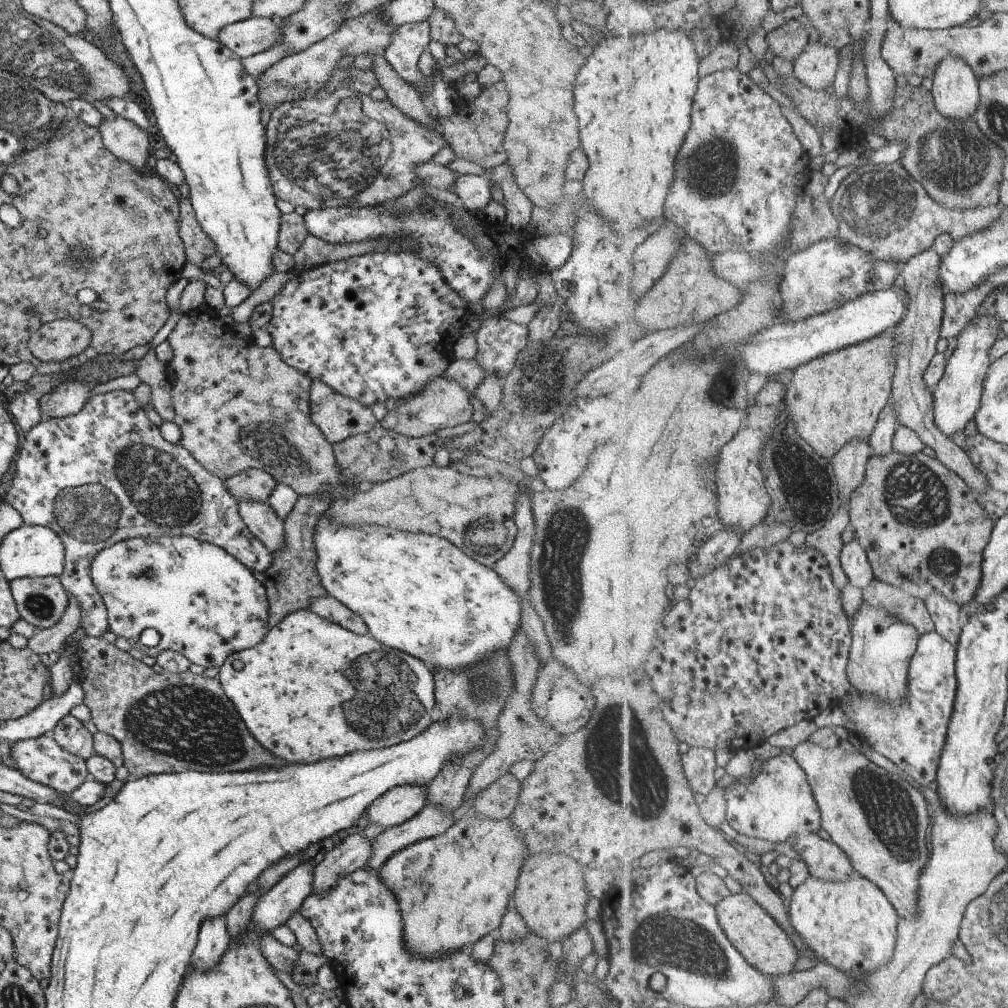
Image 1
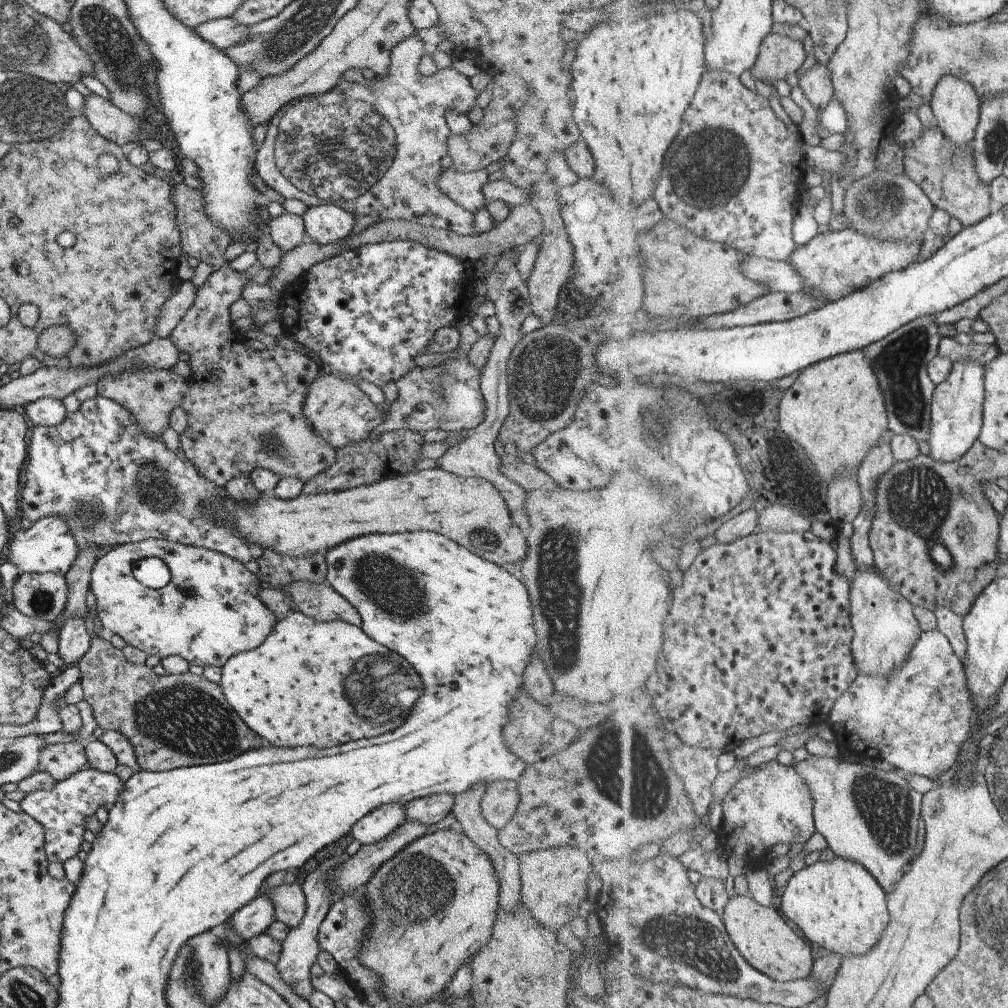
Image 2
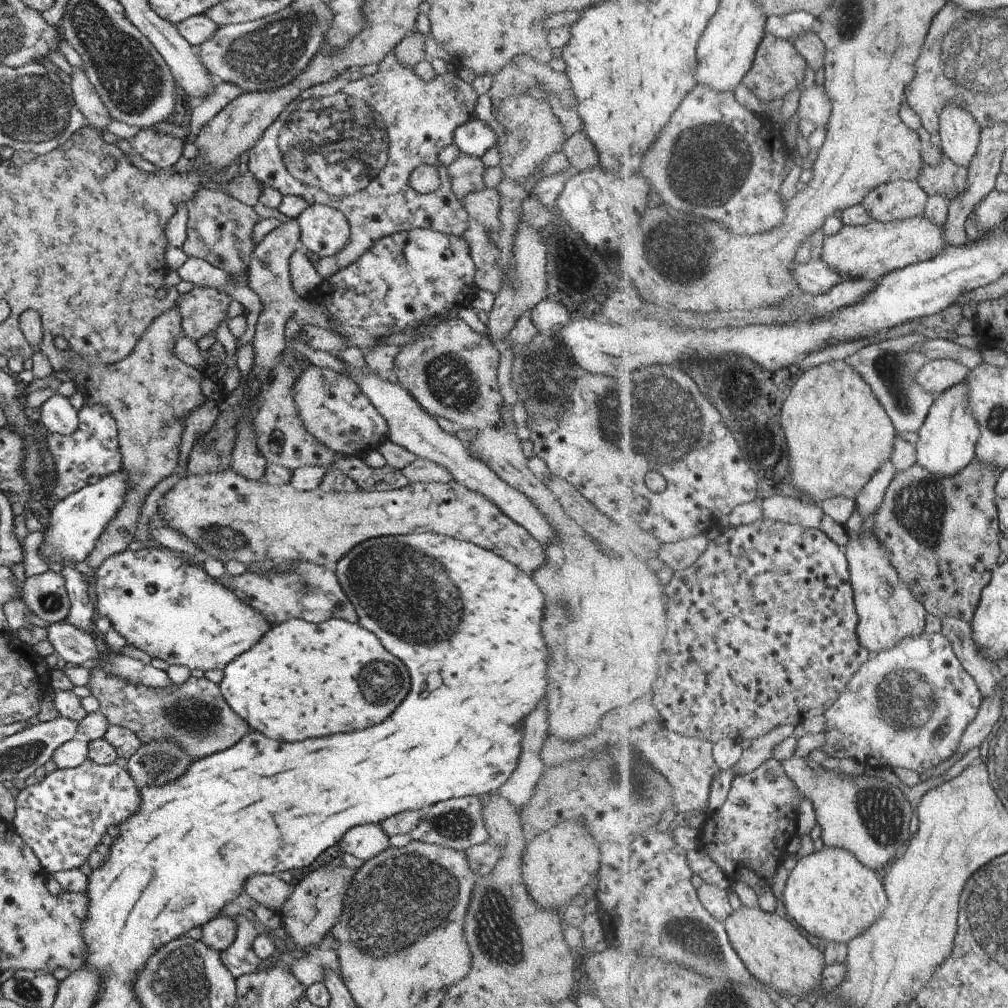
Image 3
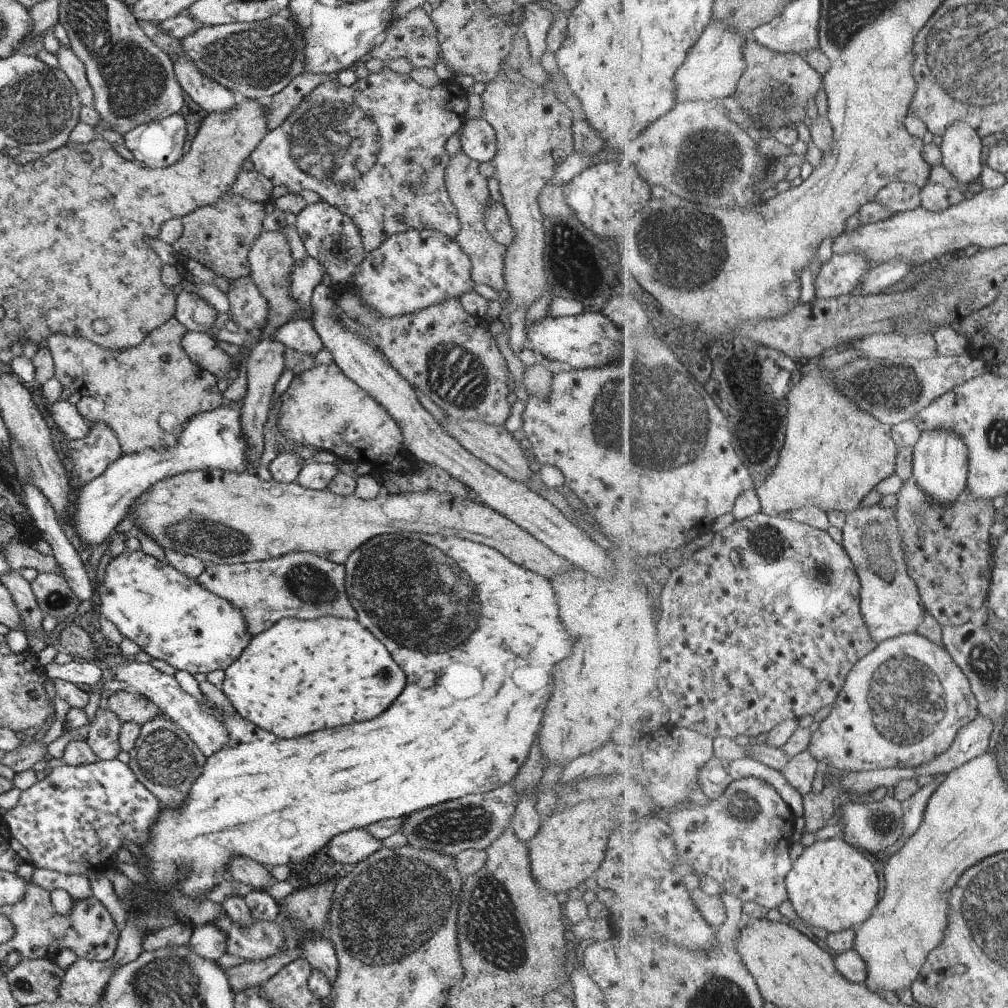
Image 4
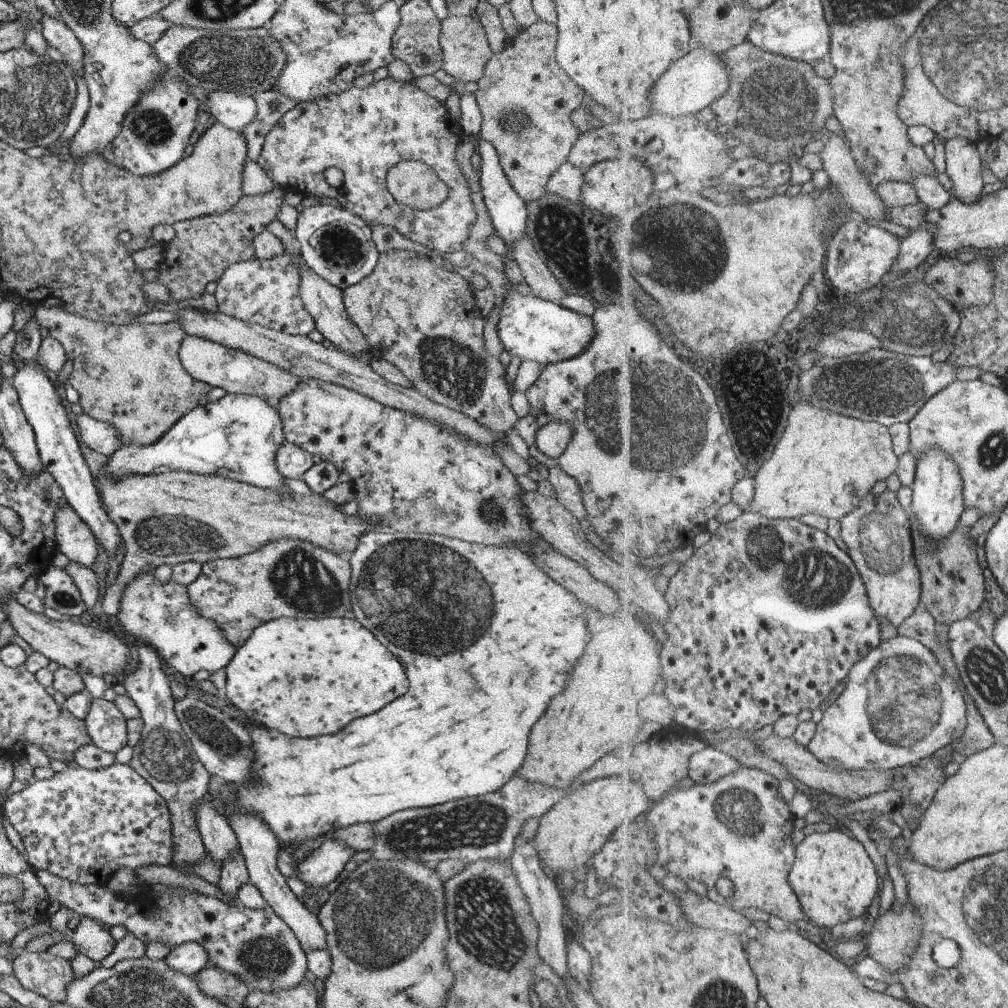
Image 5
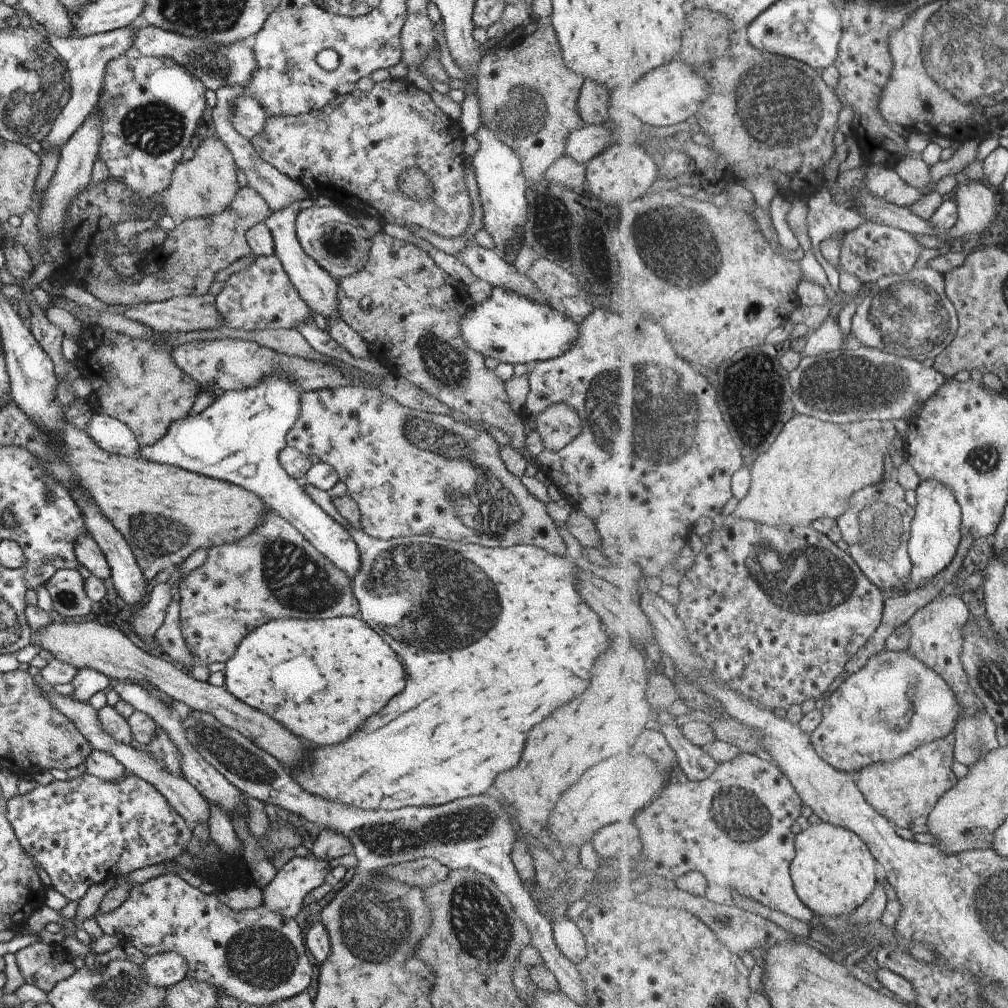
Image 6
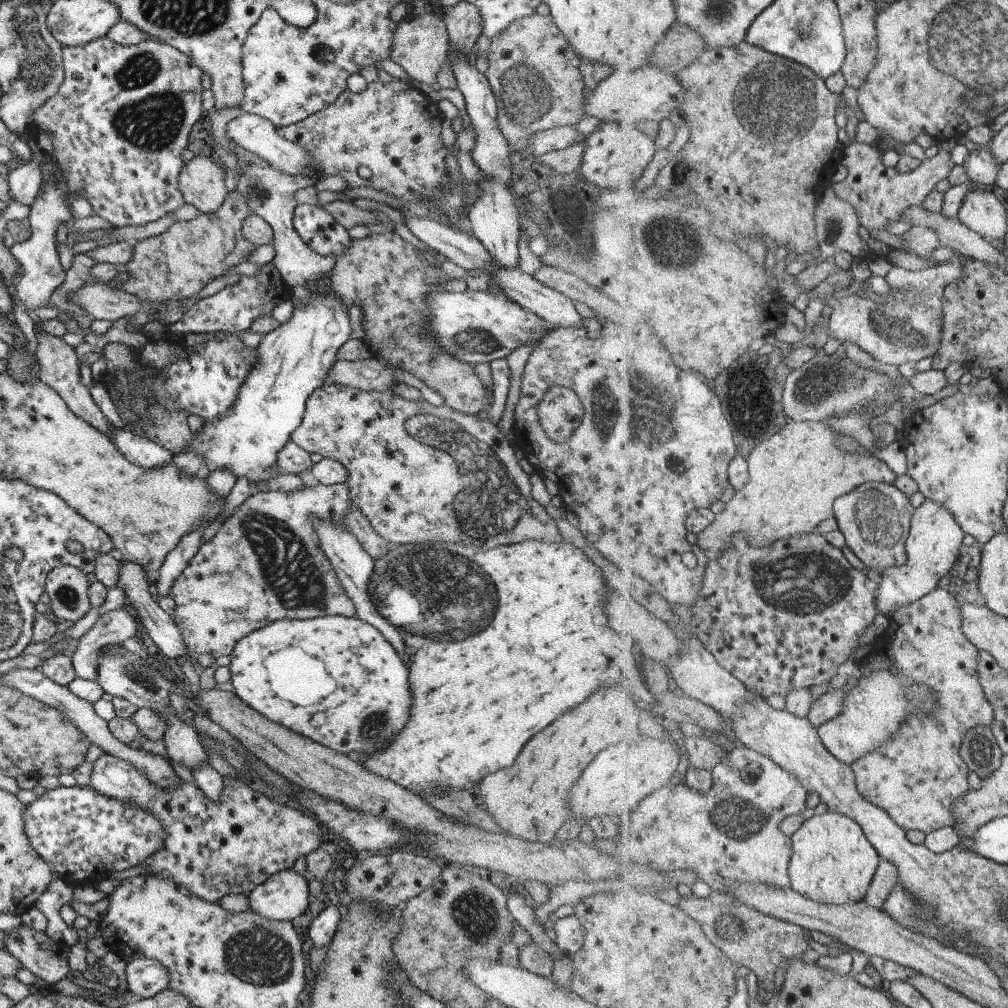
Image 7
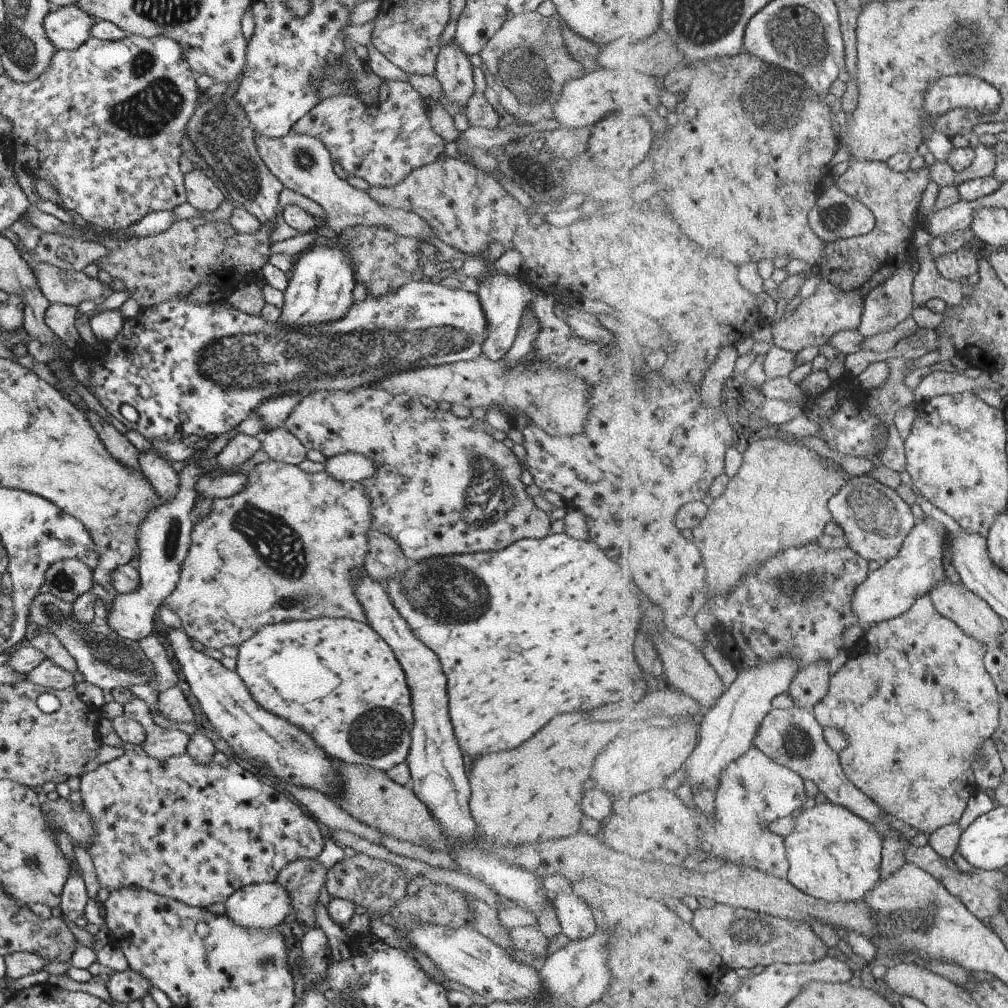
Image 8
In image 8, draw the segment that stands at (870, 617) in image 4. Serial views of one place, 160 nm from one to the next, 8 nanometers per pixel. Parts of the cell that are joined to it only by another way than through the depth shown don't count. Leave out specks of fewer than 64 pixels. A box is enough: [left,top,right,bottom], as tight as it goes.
[830,474,917,563]

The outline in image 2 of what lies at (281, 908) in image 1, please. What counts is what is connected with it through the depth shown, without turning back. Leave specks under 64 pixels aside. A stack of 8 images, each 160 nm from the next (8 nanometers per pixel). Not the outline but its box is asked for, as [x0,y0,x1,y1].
[228,893,273,944]

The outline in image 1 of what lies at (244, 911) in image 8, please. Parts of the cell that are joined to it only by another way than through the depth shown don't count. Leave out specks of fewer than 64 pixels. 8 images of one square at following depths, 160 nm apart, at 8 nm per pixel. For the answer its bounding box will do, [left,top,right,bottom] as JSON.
[367,784,427,830]

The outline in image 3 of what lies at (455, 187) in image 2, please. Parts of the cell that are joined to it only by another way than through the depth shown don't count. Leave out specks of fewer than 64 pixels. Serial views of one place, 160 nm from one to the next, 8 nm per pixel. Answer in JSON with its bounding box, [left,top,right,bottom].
[460,186,501,237]

